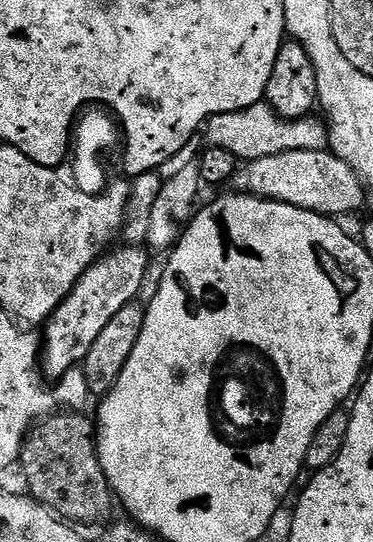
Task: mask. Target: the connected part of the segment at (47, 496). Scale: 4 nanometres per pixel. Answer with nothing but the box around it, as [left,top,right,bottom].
[18,412,114,524]

